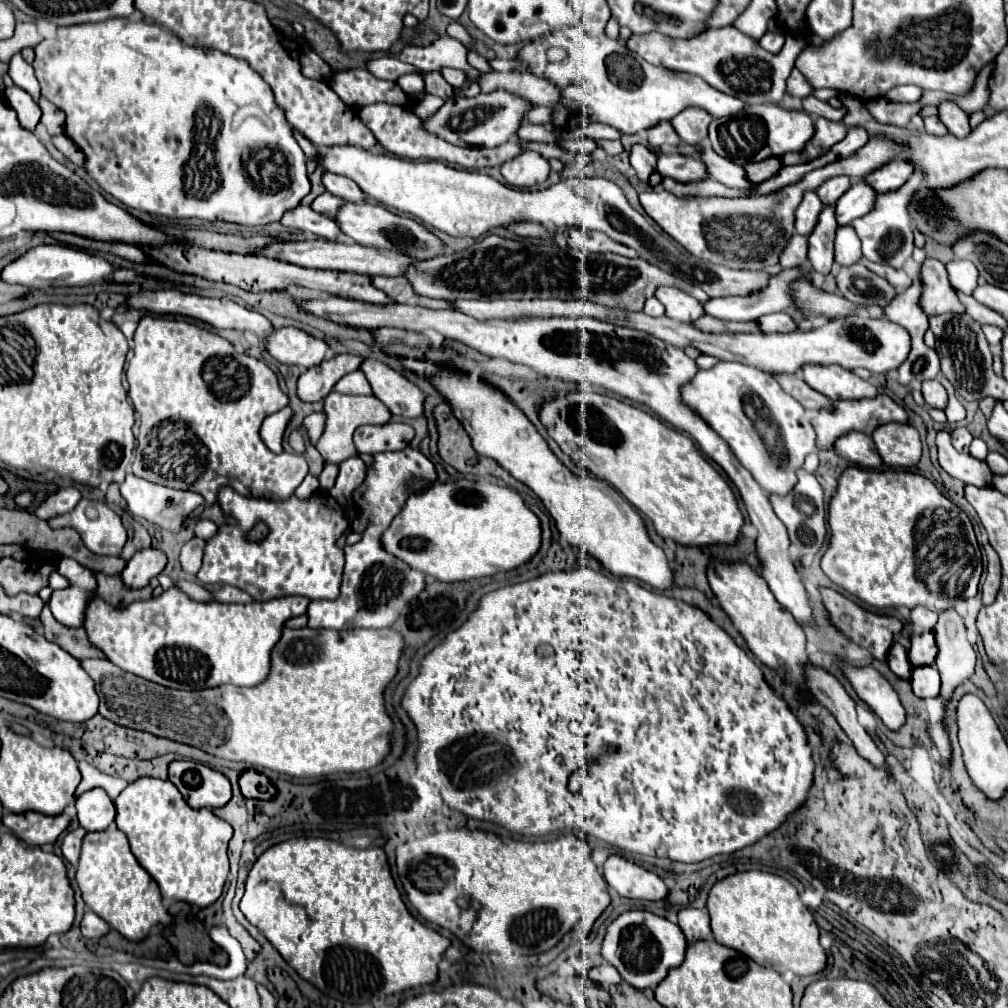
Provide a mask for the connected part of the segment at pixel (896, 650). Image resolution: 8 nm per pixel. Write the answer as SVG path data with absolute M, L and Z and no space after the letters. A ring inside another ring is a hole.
M894 644L890 650L888 650L888 666L890 670L898 676L898 678L904 678L908 680L910 674L912 674L912 668L910 668L910 662L908 662L908 654L906 654L906 648L900 646L900 644Z

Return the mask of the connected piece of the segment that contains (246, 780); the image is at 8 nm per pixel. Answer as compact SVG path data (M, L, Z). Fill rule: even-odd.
M246 770L240 774L238 778L238 784L240 784L240 790L246 798L260 798L260 800L266 800L266 798L272 798L276 794L276 788L272 786L272 782L256 772L256 770Z

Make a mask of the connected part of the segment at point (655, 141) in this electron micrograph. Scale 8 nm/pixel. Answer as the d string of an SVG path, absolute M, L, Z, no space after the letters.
M660 122L658 126L652 126L648 130L648 142L658 148L662 144L670 144L670 146L678 146L680 144L680 138L678 134L674 134L674 128L670 126L670 122Z

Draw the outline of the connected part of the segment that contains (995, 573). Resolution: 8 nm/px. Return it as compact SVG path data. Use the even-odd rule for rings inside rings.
M989 543L985 544L983 548L988 558L988 568L986 568L986 582L982 586L982 604L988 606L994 602L996 592L1000 588L1000 560Z

